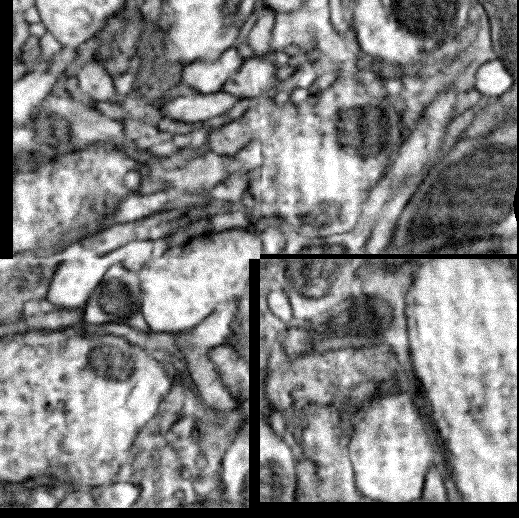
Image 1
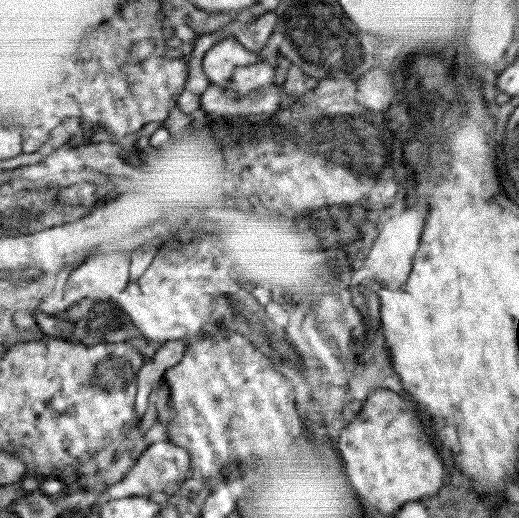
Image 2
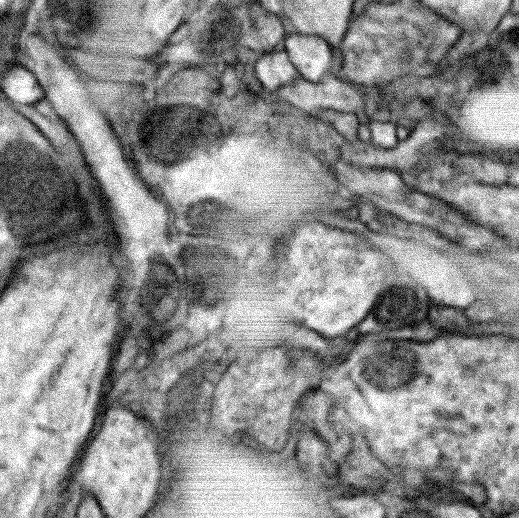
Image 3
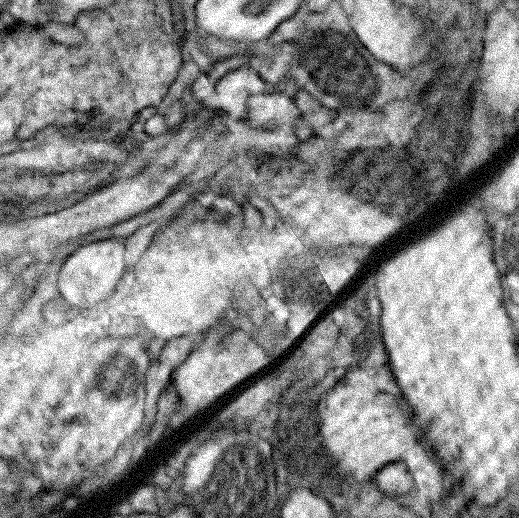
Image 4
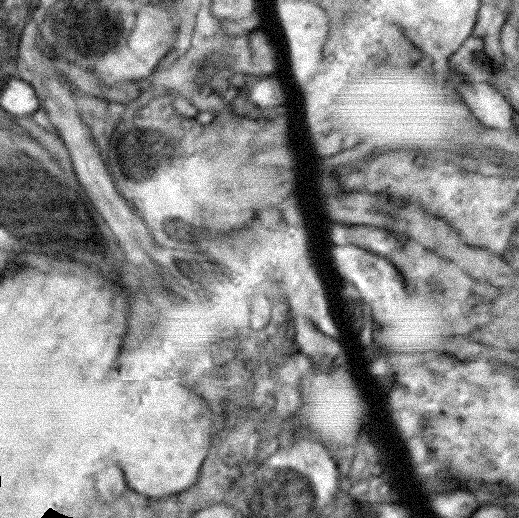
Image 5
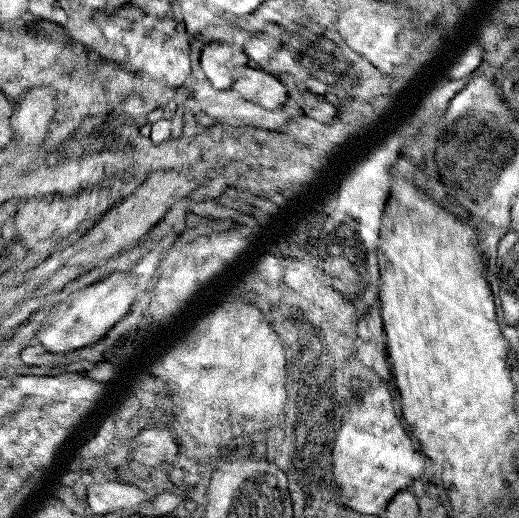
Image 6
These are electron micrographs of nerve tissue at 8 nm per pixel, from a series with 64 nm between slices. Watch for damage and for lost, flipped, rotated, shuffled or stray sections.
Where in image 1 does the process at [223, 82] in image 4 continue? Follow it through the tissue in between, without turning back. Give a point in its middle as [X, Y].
[206, 77]

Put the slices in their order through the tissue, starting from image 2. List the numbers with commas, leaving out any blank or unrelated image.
2, 4, 6, 3, 5, 1

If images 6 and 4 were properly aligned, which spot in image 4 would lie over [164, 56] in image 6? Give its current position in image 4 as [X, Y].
[153, 55]

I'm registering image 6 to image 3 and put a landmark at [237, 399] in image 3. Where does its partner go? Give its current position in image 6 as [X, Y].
[253, 371]

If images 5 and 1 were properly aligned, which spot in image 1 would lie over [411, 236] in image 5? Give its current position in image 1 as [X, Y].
[79, 239]

